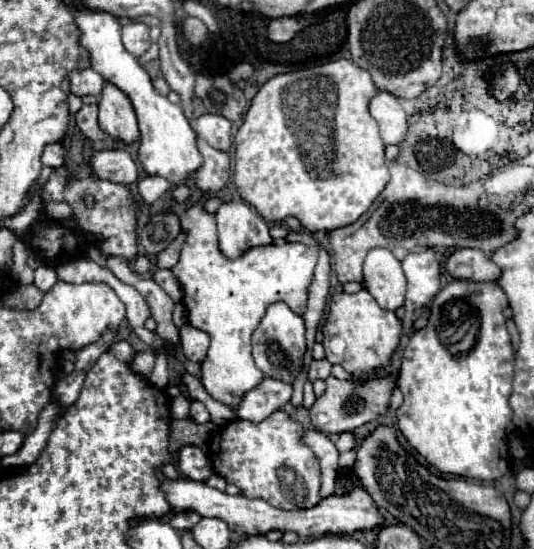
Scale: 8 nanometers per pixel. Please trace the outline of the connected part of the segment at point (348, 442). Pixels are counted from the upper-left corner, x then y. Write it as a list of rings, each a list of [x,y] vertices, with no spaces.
[[[341,432],[339,436],[337,436],[337,440],[335,440],[335,444],[337,444],[337,450],[339,452],[345,452],[345,450],[355,450],[357,448],[357,444],[359,444],[359,436],[355,436],[353,432]]]

